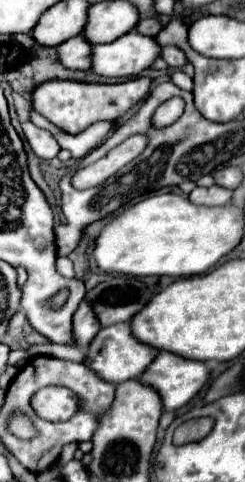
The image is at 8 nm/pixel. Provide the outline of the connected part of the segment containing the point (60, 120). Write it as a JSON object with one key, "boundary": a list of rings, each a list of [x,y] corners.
{"boundary":[[[138,77],[126,83],[118,85],[88,85],[88,83],[72,83],[72,81],[46,81],[32,93],[32,105],[34,109],[44,115],[50,123],[58,125],[62,130],[70,134],[82,132],[96,123],[96,121],[116,121],[120,115],[128,111],[128,107],[136,101],[140,101],[150,89],[148,77]]]}

